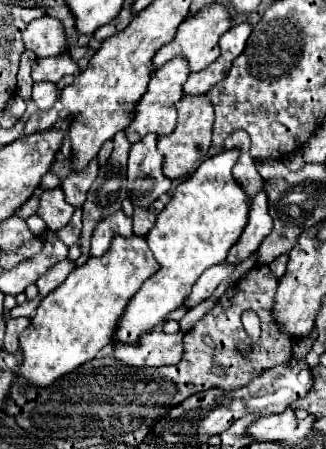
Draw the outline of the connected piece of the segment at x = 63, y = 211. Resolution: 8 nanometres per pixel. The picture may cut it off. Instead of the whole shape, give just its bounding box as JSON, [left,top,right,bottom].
[38,190,74,232]

